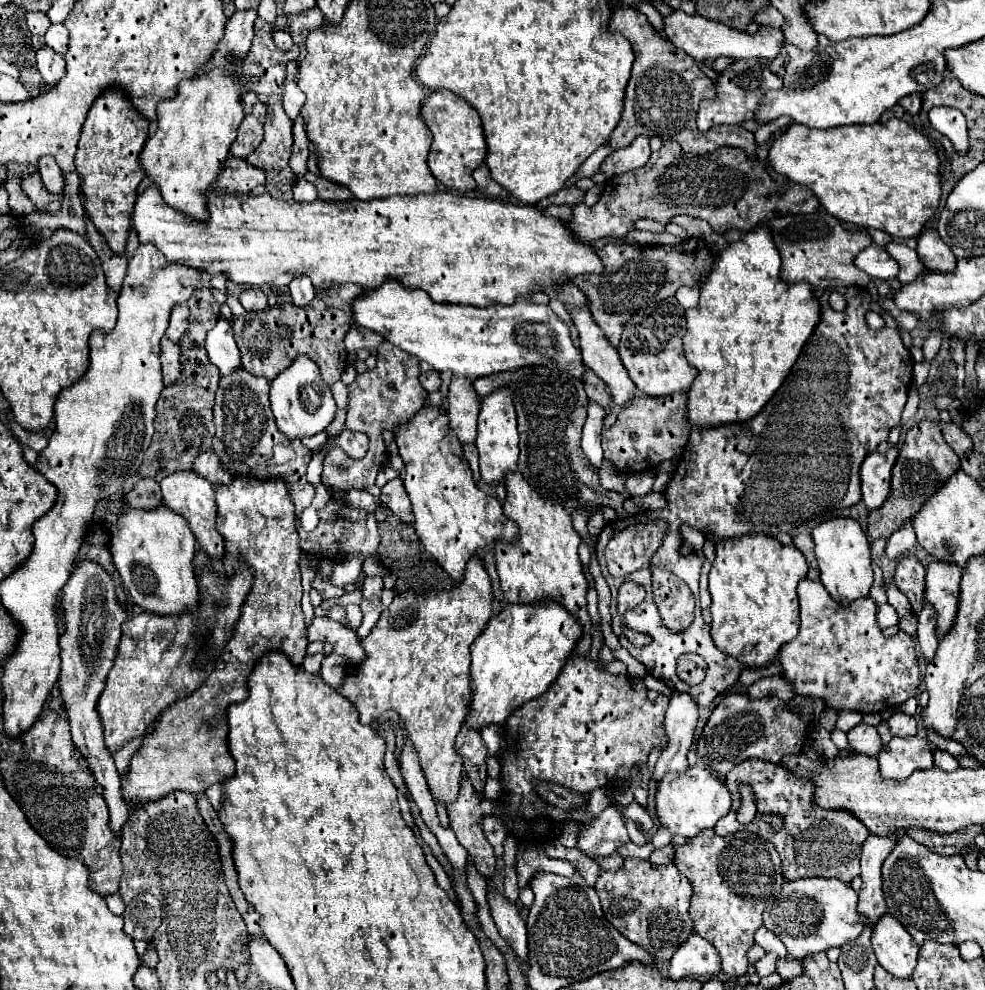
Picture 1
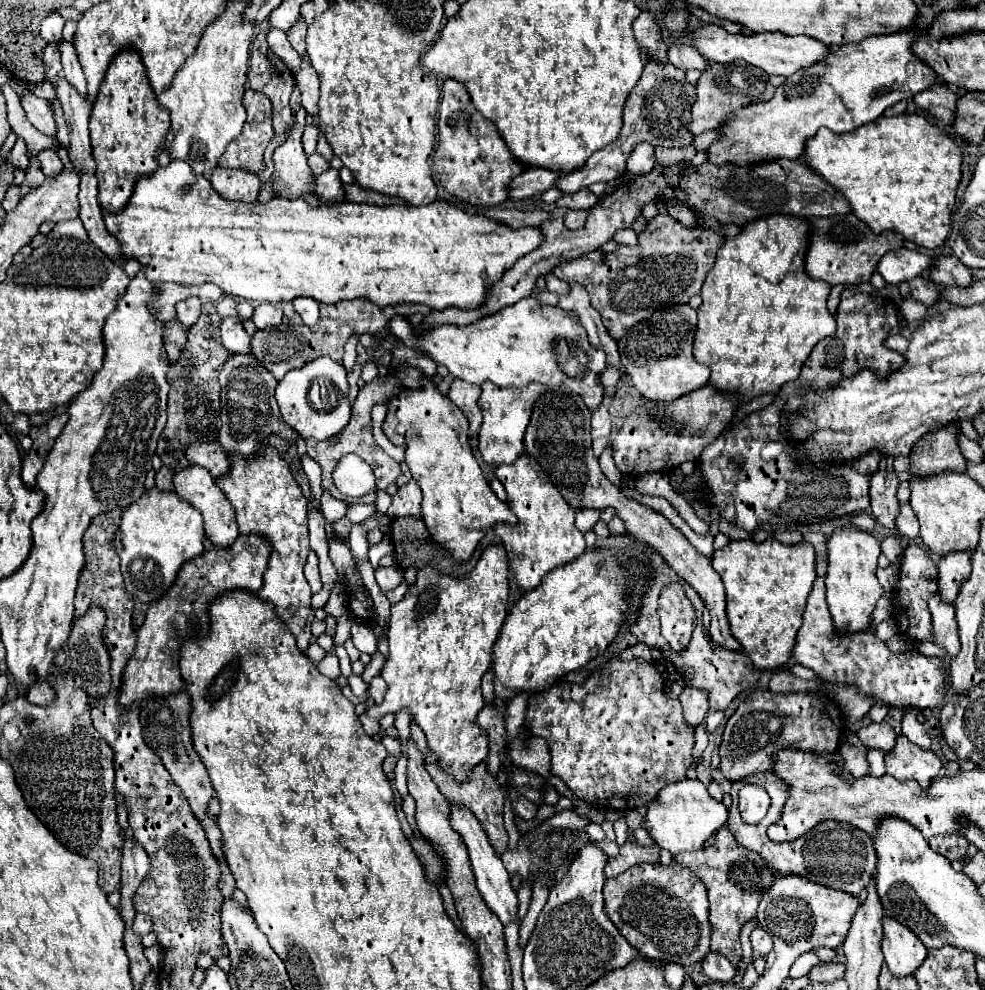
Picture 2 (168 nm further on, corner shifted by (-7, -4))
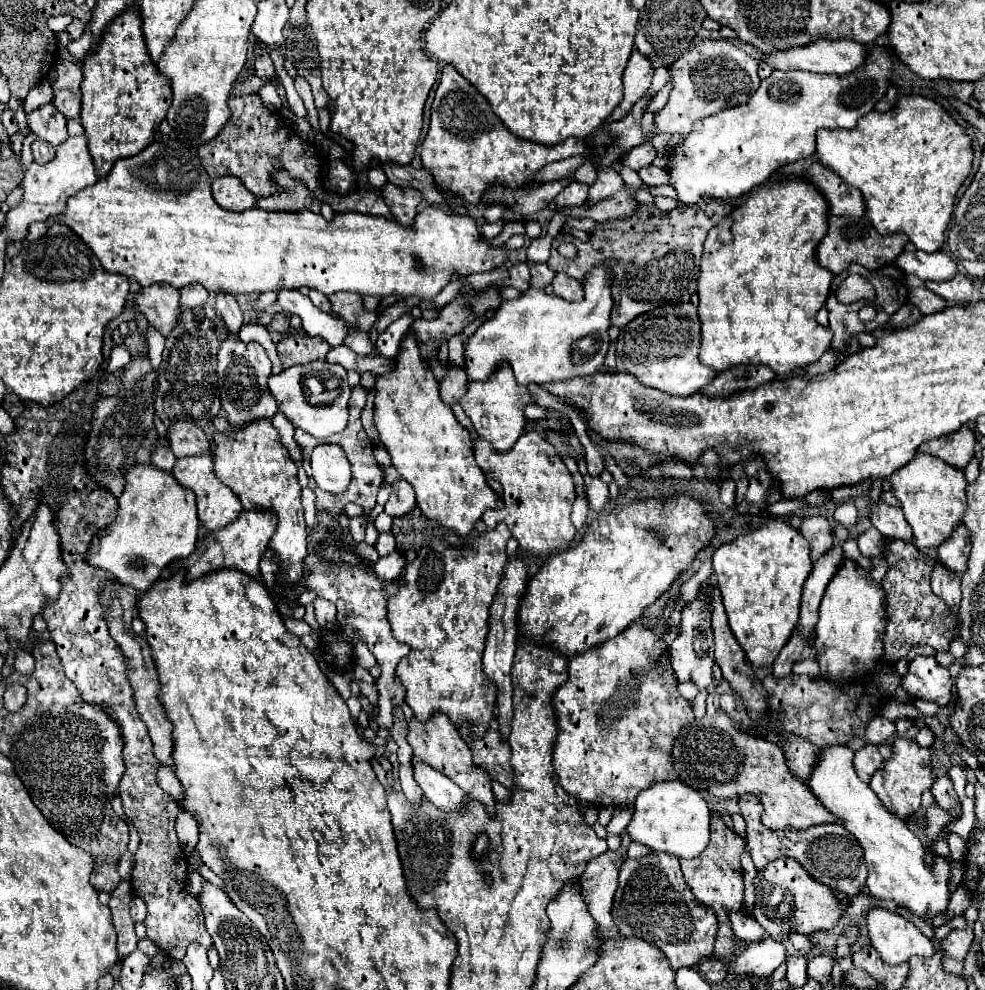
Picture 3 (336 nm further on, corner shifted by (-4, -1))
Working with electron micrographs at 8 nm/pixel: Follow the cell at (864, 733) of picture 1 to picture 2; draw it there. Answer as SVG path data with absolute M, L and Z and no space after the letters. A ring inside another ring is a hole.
M885 721L883 723L871 723L871 725L867 725L867 727L861 727L859 729L859 733L857 733L857 737L861 739L861 741L865 741L863 745L867 745L869 749L883 749L885 753L889 751L889 749L893 749L893 745L895 745L895 739L897 739L897 735L895 735L895 731L891 729L891 725L887 725Z

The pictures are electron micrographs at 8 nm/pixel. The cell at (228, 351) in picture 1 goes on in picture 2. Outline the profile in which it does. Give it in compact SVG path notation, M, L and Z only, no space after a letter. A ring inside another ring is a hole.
M227 317L219 325L223 345L229 353L249 353L251 351L251 337L243 329L243 323L239 317Z

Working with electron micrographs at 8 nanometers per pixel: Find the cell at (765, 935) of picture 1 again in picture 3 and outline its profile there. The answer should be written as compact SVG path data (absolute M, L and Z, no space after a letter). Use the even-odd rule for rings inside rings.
M732 912L730 922L732 922L732 930L738 940L760 942L764 938L764 928L754 918L744 916L742 912Z

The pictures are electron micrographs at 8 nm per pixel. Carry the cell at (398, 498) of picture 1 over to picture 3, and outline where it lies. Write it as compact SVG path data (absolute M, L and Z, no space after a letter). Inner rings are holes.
M404 478L396 480L392 484L392 494L384 506L384 510L390 516L402 516L408 514L410 510L416 508L416 496L414 496L414 488L410 486L410 482L406 482Z

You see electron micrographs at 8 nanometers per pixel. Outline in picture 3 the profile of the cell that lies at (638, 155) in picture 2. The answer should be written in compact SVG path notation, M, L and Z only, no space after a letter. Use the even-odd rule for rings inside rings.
M646 142L646 144L640 144L638 148L630 150L630 154L626 154L626 158L622 160L622 164L628 166L628 168L632 168L632 170L640 170L640 168L652 164L654 156L656 156L654 146L650 142Z

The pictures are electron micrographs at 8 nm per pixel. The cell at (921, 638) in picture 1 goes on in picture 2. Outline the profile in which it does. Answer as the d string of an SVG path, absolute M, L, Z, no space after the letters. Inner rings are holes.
M935 593L929 599L929 611L933 615L933 635L935 643L947 651L949 657L955 657L961 649L957 637L957 623L955 623L955 607L943 603L941 597Z

